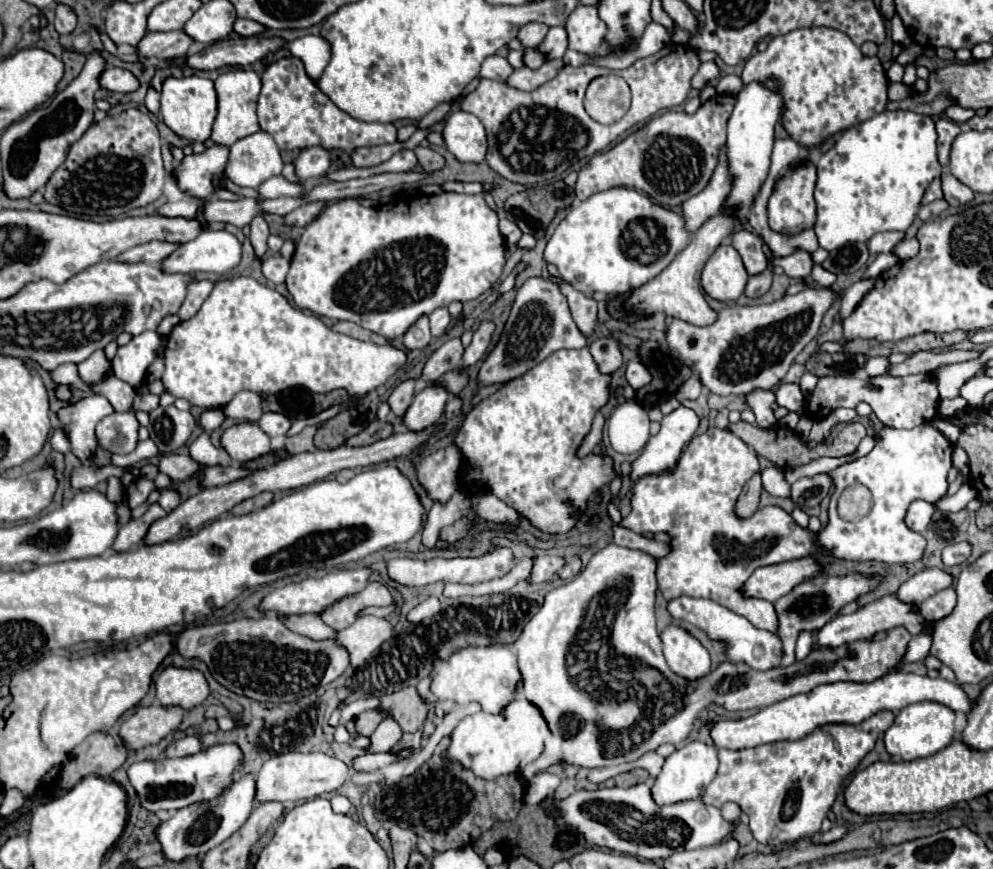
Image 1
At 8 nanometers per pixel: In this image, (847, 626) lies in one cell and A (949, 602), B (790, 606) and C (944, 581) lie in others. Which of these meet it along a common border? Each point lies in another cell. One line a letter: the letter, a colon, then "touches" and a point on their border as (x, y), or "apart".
A: touches (922, 616)
B: touches (826, 623)
C: touches (902, 600)

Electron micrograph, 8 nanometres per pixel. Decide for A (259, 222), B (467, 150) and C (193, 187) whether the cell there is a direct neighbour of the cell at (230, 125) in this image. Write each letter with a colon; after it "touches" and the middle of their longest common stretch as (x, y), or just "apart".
A: apart
B: apart
C: touches (219, 145)

